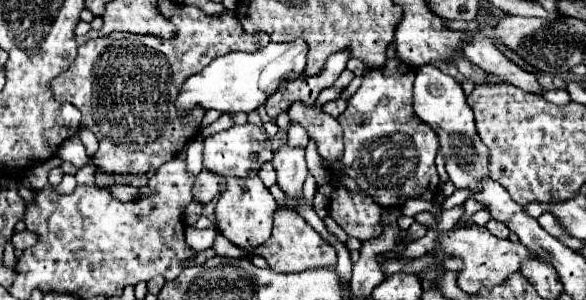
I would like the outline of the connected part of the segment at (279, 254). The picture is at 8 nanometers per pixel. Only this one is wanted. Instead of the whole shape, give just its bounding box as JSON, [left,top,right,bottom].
[253,208,337,274]

